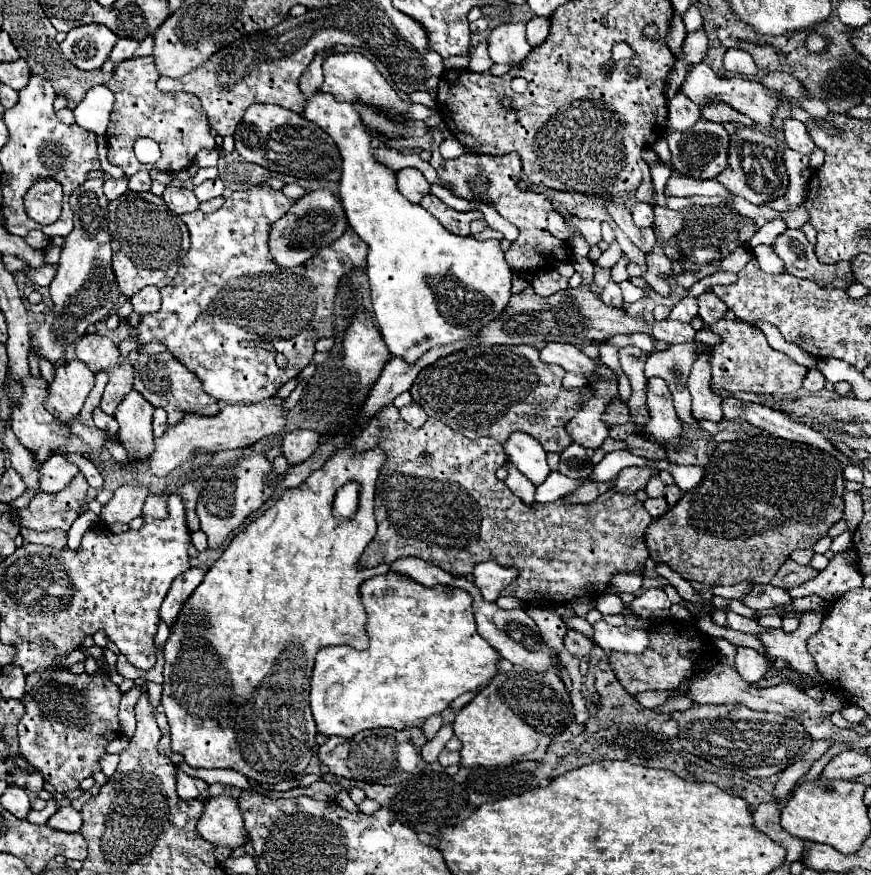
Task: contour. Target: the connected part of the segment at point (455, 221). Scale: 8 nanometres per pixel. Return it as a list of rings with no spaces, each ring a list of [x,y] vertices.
[[[427,194],[421,202],[419,202],[425,210],[429,210],[449,232],[457,234],[457,236],[469,236],[469,224],[473,220],[483,218],[483,214],[479,210],[471,210],[471,212],[457,212],[453,208],[449,208],[447,204],[443,204],[437,196]]]

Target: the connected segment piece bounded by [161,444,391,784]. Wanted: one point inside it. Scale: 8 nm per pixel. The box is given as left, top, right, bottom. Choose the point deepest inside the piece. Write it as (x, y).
(238, 663)

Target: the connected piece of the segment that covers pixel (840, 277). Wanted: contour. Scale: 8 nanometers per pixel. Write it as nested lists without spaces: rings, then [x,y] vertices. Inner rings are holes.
[[[785,230],[773,246],[775,254],[785,262],[785,270],[791,276],[813,280],[819,286],[837,286],[845,282],[851,274],[851,264],[843,262],[843,266],[825,266],[815,258],[815,250],[801,234],[801,230]]]

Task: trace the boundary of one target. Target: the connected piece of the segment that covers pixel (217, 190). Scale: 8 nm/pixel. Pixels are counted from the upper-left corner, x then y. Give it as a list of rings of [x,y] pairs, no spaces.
[[[217,178],[217,180],[207,180],[207,182],[199,184],[199,186],[195,186],[193,192],[199,198],[199,202],[209,202],[209,200],[221,196],[223,194],[223,188],[225,188],[223,182]]]

